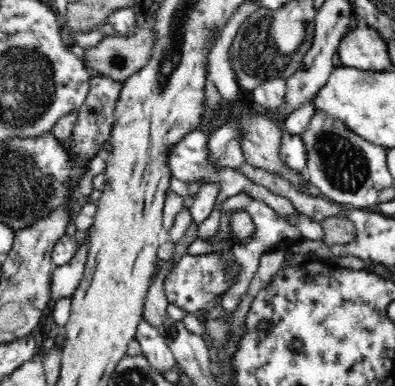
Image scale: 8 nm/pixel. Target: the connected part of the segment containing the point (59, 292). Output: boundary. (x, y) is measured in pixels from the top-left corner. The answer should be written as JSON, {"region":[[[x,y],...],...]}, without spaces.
{"region":[[[89,234],[84,236],[85,242],[81,244],[69,262],[54,267],[51,274],[51,293],[54,298],[71,298],[77,285],[81,282],[84,266],[86,265],[90,244]]]}

